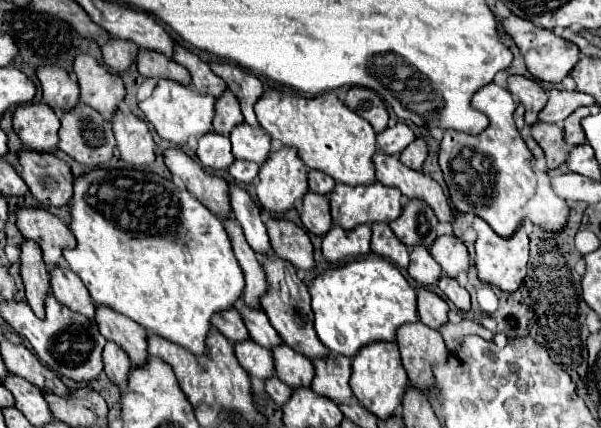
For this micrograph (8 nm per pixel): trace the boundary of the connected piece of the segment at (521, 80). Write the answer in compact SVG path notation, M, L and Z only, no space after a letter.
M510 76L508 78L508 90L520 98L520 102L526 106L526 124L532 126L538 122L538 112L548 102L548 92L542 90L534 80L524 76Z

